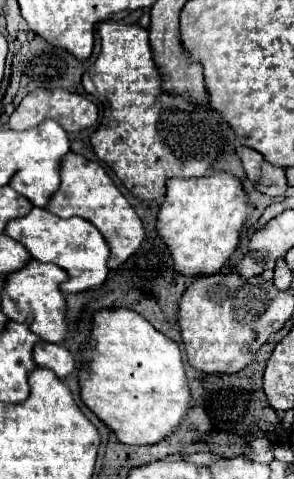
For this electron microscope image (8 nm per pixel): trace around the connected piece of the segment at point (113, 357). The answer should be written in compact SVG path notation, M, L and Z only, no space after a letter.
M128 308L100 310L94 314L88 348L82 348L84 366L80 368L80 398L82 402L118 436L122 444L156 444L170 436L188 412L190 390L184 374L182 354L176 342L160 334L144 316Z

